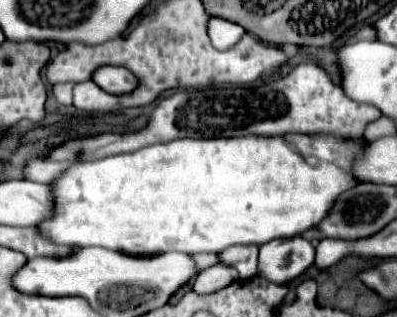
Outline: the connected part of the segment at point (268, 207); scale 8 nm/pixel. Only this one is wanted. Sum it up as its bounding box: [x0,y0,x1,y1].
[38,134,364,256]

